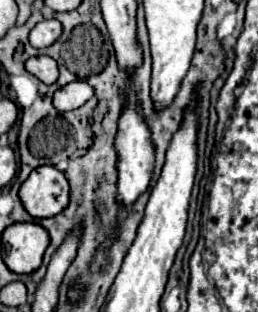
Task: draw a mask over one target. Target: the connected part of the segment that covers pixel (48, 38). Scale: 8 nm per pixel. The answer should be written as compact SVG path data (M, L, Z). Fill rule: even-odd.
M56 18L50 20L42 20L40 24L36 24L30 32L30 44L34 48L48 48L52 46L62 34L62 26Z

